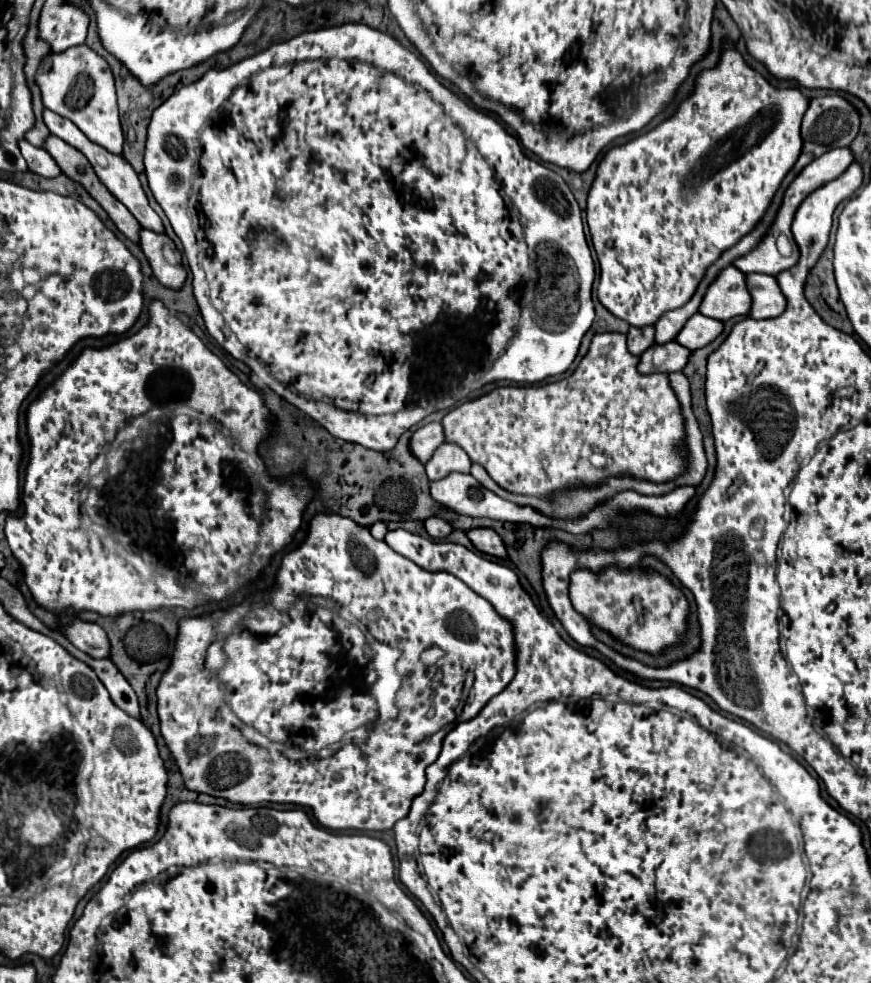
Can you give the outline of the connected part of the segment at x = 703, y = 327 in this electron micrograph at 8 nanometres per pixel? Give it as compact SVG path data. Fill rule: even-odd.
M695 313L691 319L687 319L687 323L683 325L683 329L675 337L675 341L679 345L687 347L689 351L695 351L695 349L701 349L707 343L711 343L721 331L723 331L721 321L711 319L711 317L703 317L701 313Z

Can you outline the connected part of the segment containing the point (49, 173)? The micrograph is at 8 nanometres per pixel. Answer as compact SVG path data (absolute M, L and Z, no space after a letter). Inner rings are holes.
M19 139L19 149L21 149L21 155L27 161L29 171L33 171L33 173L37 173L41 177L57 177L61 173L61 169L51 159L51 155L47 155L45 149L35 147L35 145L27 143L25 139Z

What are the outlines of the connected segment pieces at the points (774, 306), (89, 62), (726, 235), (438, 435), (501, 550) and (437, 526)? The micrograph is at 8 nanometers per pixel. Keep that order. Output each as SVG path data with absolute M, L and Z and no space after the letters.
M749 273L745 277L747 291L751 295L751 309L749 317L753 319L771 319L785 311L785 297L781 295L781 289L777 287L777 281L773 275L765 273Z
M75 45L69 47L63 53L49 53L45 59L39 63L35 71L35 83L41 91L41 99L45 109L51 109L73 123L79 123L79 129L95 143L103 147L103 123L121 123L117 97L115 97L115 79L113 73L103 57L99 57L95 51L91 51L87 45Z
M725 41L719 65L699 75L695 91L679 105L675 117L611 149L603 165L599 163L587 199L587 225L601 265L599 301L603 307L633 327L653 325L663 313L683 307L707 267L757 225L769 199L795 165L803 147L799 127L807 103L809 99L799 89L773 87Z
M429 423L429 425L423 425L419 427L413 437L410 439L409 447L411 453L425 465L431 455L435 453L435 449L445 441L445 433L443 433L443 427L441 423Z
M485 527L469 529L469 531L467 531L467 537L471 539L471 543L475 545L477 551L487 553L487 555L491 555L491 557L499 557L499 559L507 557L507 551L505 551L505 547L503 547L503 541L501 541L501 537L499 537L495 531L485 529Z
M433 515L431 519L425 521L425 529L433 539L445 539L451 533L451 525L437 515Z

